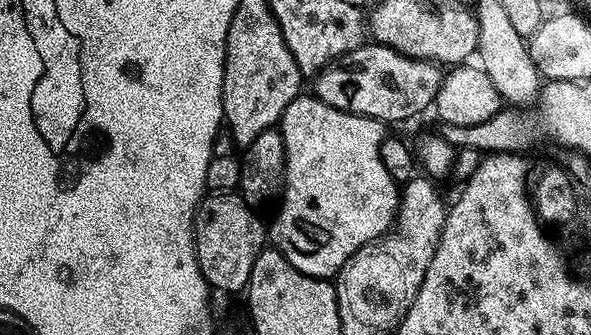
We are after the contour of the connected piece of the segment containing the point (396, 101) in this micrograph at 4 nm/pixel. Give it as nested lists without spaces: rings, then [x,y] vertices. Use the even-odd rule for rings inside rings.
[[[365,43],[327,64],[311,81],[311,91],[326,106],[375,120],[408,120],[433,105],[443,71],[425,60],[410,59],[384,44]]]

